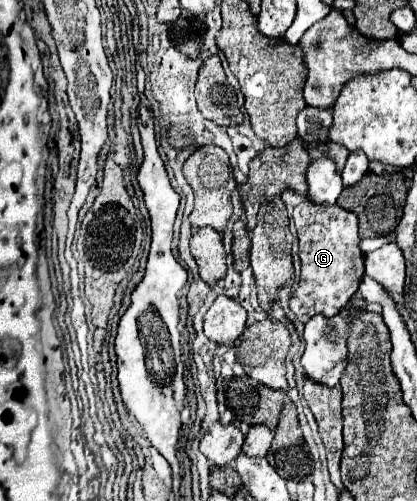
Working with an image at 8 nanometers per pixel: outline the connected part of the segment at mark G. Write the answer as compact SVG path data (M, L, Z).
M304 200L294 208L294 224L298 232L298 256L302 262L302 272L300 272L300 282L296 290L290 296L290 310L296 314L296 320L306 324L314 314L322 314L324 318L332 318L338 314L346 302L358 292L358 286L364 276L364 254L360 250L360 236L358 236L358 218L340 206L318 206L316 202Z

